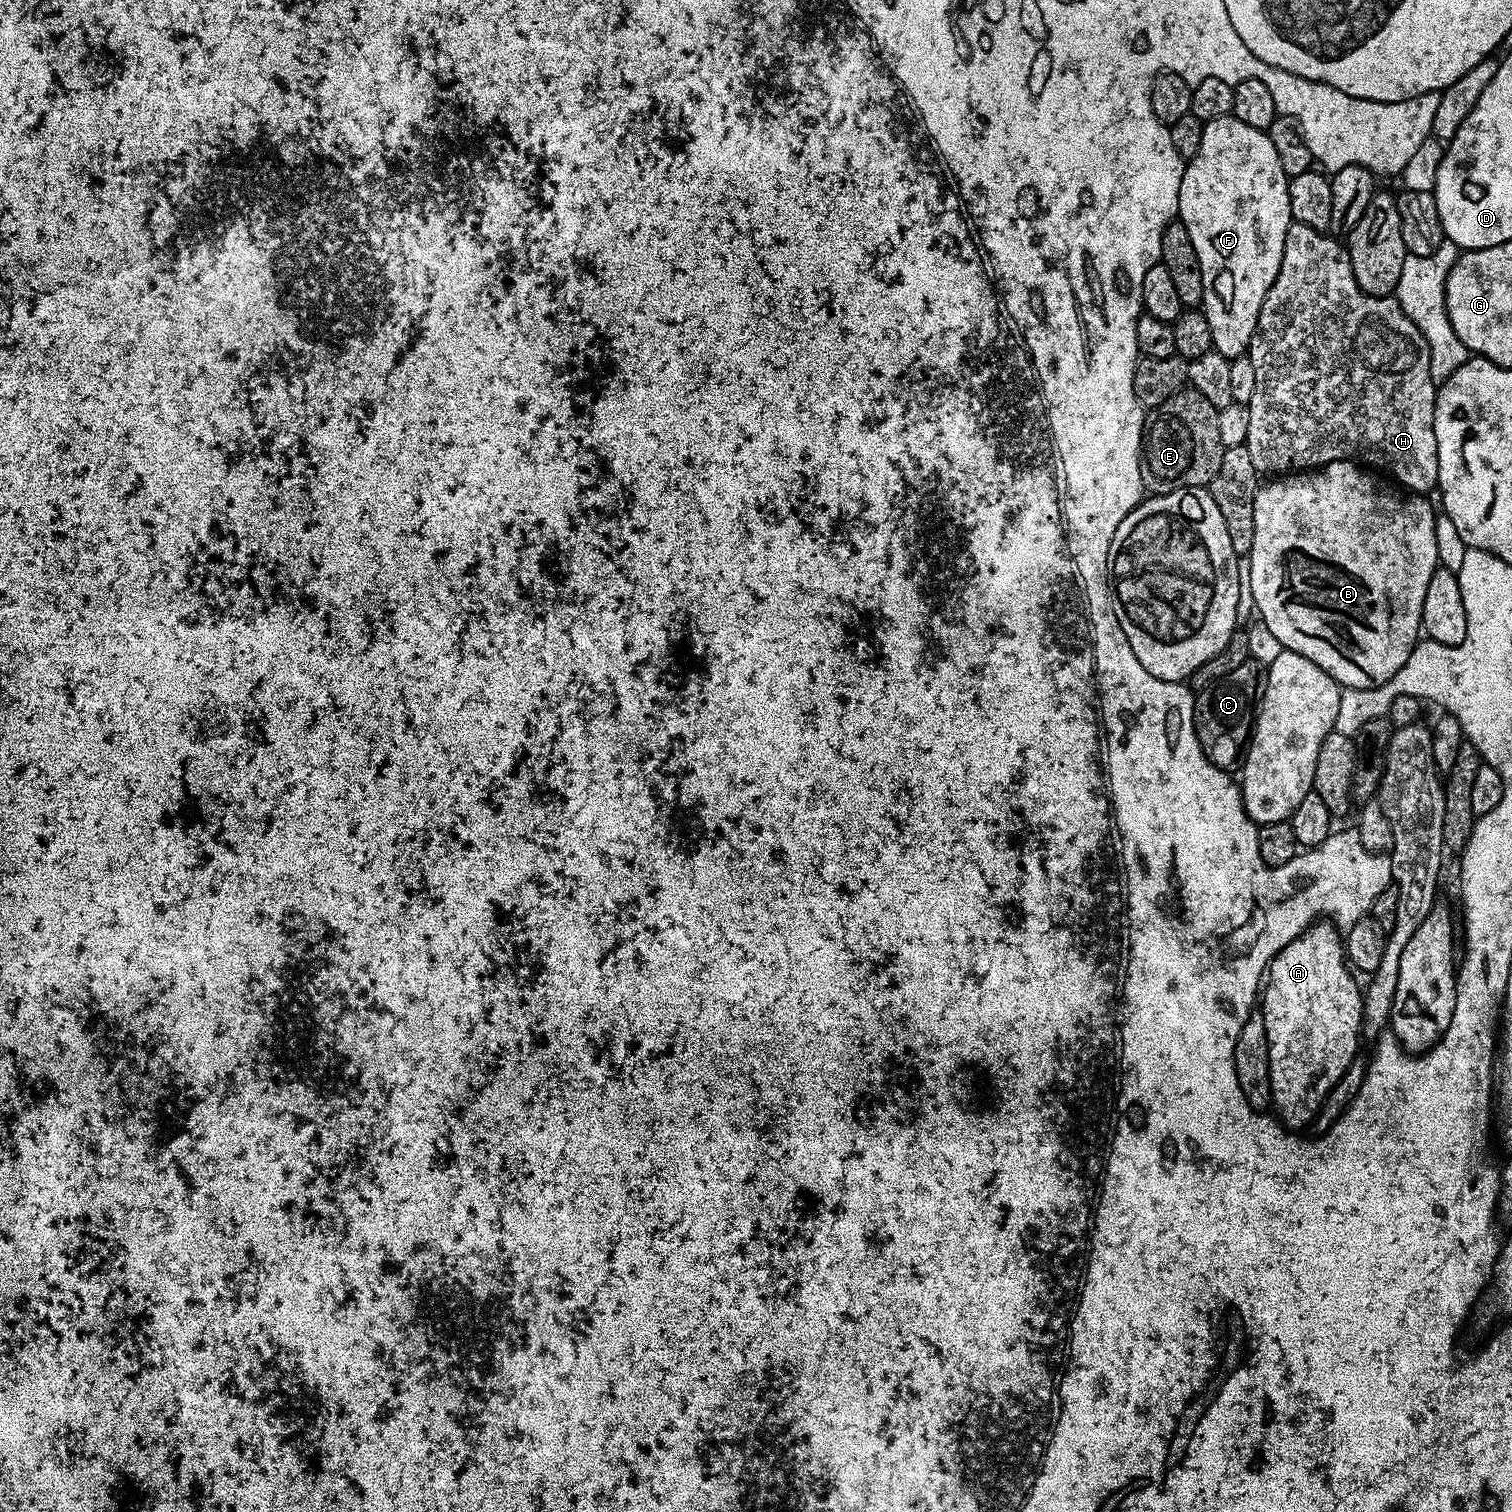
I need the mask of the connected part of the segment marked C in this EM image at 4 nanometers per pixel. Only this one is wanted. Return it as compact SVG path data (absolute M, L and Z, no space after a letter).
M1248 659L1222 678L1207 684L1194 700L1194 730L1204 757L1214 766L1232 774L1248 757L1248 745L1256 726L1256 714L1264 694L1265 665Z

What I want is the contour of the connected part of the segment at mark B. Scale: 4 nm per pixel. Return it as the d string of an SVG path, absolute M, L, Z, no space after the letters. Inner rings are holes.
M1335 460L1315 470L1296 470L1291 474L1272 478L1269 484L1261 483L1254 498L1254 542L1252 551L1247 553L1250 560L1248 567L1248 585L1253 590L1253 602L1259 619L1264 620L1278 638L1281 649L1302 654L1302 658L1310 658L1314 666L1322 666L1330 678L1334 678L1341 689L1345 688L1377 688L1382 682L1390 682L1402 666L1406 666L1406 658L1410 658L1422 636L1420 619L1422 618L1422 602L1426 598L1426 586L1430 586L1430 578L1439 565L1438 538L1435 537L1435 526L1438 517L1432 509L1429 497L1424 494L1401 494L1391 492L1379 475L1365 470L1355 460Z

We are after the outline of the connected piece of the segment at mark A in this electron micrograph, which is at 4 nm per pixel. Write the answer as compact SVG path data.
M1328 922L1317 923L1303 932L1268 964L1266 983L1262 988L1262 1015L1270 1058L1271 1107L1285 1129L1304 1130L1311 1125L1331 1088L1342 1074L1346 1074L1346 1066L1350 1066L1352 1059L1361 1051L1364 993L1361 985L1356 985L1355 978L1346 959L1342 933Z

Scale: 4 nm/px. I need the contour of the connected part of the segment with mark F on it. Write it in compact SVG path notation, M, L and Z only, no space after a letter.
M1233 115L1207 121L1198 154L1185 163L1178 220L1186 226L1190 242L1194 242L1194 250L1198 250L1204 287L1202 311L1210 322L1212 347L1223 356L1235 358L1247 353L1248 344L1256 332L1262 302L1270 286L1274 286L1274 278L1278 278L1282 250L1286 246L1286 230L1294 223L1288 193L1289 179L1286 170L1282 170L1278 150L1274 150L1274 142L1270 142L1267 131L1246 126L1246 122Z

